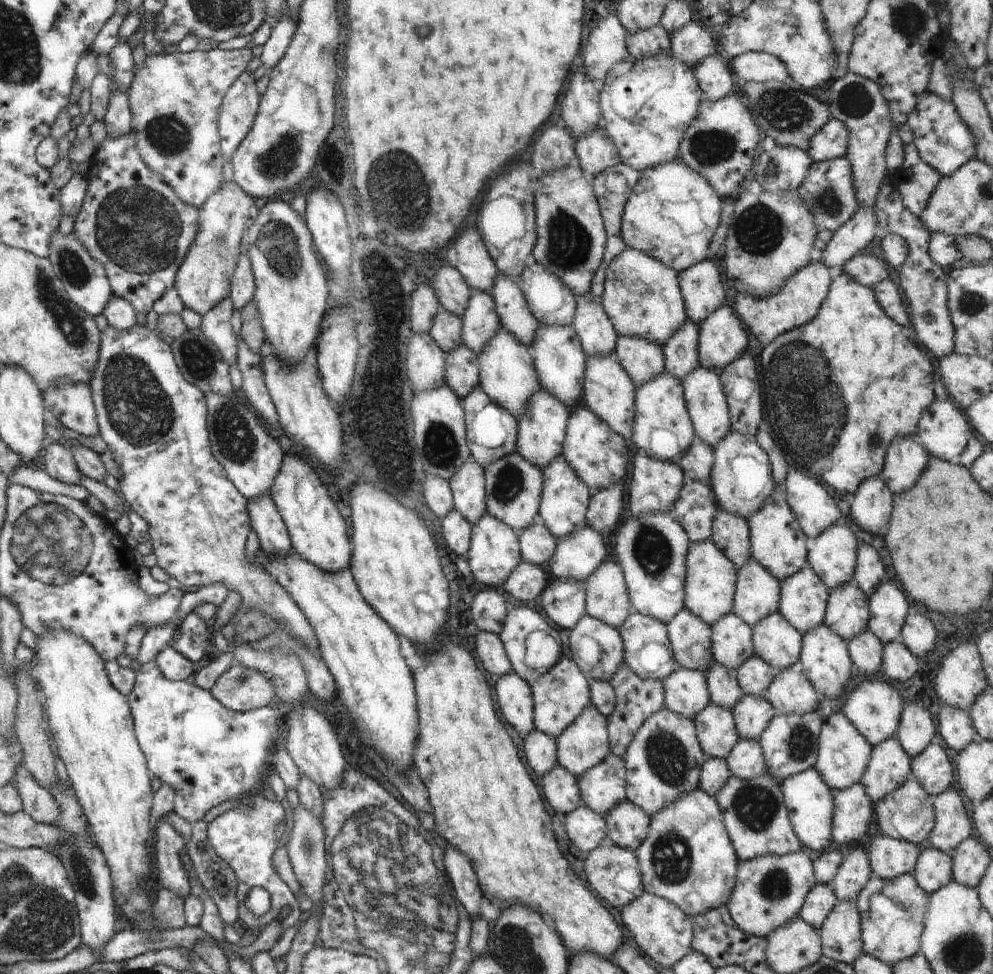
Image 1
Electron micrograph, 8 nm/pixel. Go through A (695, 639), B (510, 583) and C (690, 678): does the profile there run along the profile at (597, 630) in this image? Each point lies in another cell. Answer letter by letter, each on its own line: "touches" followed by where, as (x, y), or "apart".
A: apart
B: apart
C: apart

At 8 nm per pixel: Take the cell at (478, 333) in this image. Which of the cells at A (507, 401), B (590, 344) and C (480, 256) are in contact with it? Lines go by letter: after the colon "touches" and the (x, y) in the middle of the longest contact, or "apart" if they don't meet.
A: touches (487, 340)
B: apart
C: touches (480, 291)

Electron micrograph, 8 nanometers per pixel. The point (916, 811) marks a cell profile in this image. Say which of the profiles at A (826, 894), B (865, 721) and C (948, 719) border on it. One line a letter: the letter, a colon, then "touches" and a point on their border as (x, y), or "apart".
A: apart
B: apart
C: apart

